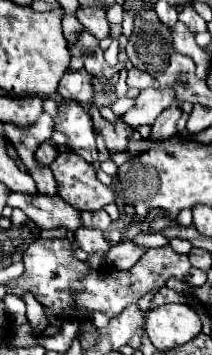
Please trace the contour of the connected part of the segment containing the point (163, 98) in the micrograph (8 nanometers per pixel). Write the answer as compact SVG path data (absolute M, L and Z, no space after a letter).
M161 87L161 89L147 89L141 91L139 97L135 99L135 105L123 115L123 123L129 127L141 127L141 125L153 125L157 115L175 103L175 93L171 87Z

